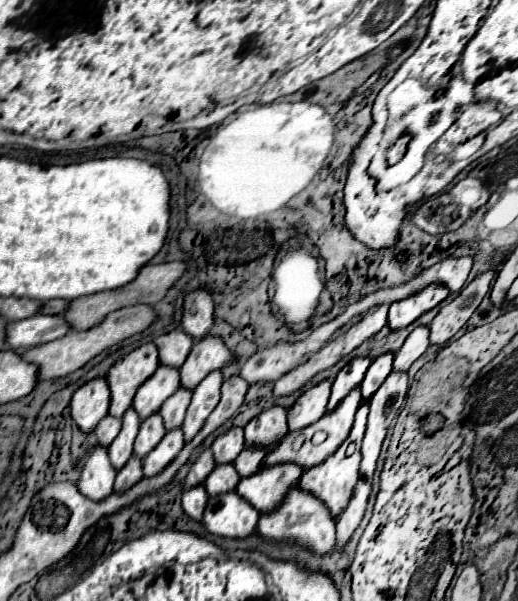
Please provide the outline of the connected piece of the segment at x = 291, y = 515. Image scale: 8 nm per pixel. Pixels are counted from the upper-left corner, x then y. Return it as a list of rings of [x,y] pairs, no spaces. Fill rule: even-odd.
[[[301,486],[293,488],[285,500],[281,500],[281,508],[277,512],[267,512],[259,516],[257,528],[261,530],[261,536],[267,538],[293,538],[295,542],[315,550],[315,552],[329,552],[335,546],[335,518],[329,512],[329,508],[323,504],[323,500],[317,500],[311,492],[305,492]]]

